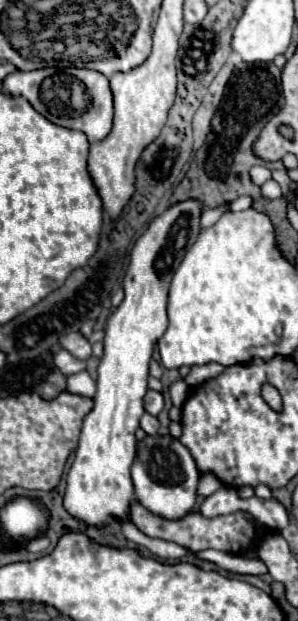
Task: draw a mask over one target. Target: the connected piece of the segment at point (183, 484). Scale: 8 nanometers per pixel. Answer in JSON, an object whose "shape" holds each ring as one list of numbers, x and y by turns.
{"shape":[[169,434,145,436,141,442,137,442,137,456,131,468,131,478,135,486,135,500,159,518,179,520,195,506,199,470,189,448,185,448,179,438]]}

